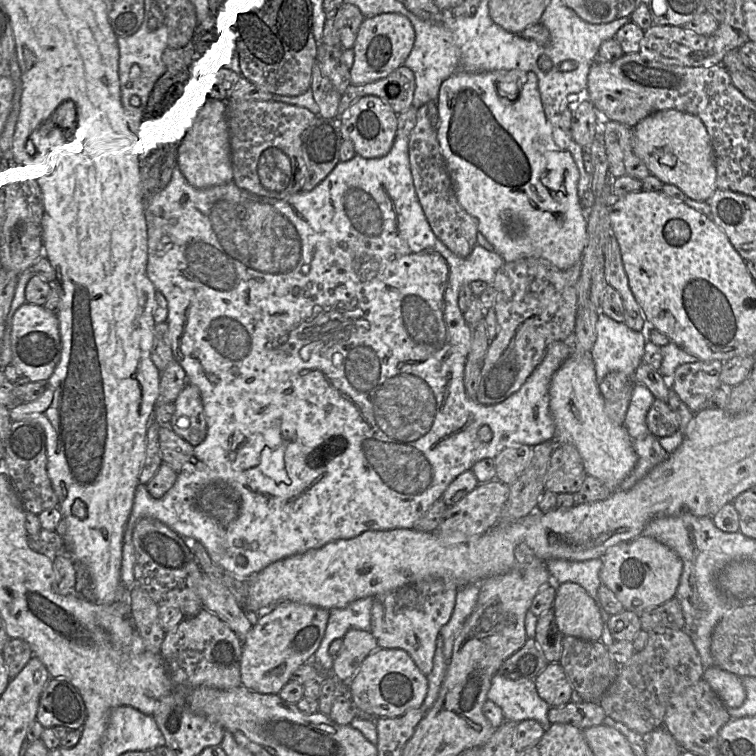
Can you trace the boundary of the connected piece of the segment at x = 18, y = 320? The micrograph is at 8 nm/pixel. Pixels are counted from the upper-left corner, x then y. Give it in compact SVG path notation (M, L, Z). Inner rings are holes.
M25 302L11 321L11 364L30 382L47 382L61 357L61 338L57 315L45 307Z

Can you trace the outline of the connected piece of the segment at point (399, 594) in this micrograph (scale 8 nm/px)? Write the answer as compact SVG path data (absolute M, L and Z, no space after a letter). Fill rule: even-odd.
M431 578L373 597L370 632L378 646L406 651L419 670L425 675L429 674L433 668L436 639L452 615L457 589L449 580Z

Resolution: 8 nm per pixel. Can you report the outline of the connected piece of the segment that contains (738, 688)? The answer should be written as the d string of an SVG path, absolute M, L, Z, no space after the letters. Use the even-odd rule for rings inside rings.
M712 665L704 669L703 679L727 708L737 708L743 704L746 692L740 676Z

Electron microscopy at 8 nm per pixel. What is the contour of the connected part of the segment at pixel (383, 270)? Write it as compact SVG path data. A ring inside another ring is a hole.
M397 134L390 152L384 157L364 158L355 154L354 157L348 161L338 162L333 170L311 191L300 191L284 199L274 199L253 194L238 187L234 181L207 188L196 188L188 183L176 164L173 168L172 176L167 186L159 189L150 201L146 201L145 219L148 236L147 276L155 288L161 291L167 300L168 317L166 322L169 326L173 356L186 372L187 383L195 385L201 393L207 421L207 435L201 444L194 447L191 459L183 465L181 471L178 472L174 485L163 497L159 499L153 498L147 489L147 485L139 483L137 486L132 510L123 537L121 581L127 590L135 585L135 548L132 536L136 523L142 518L156 519L167 525L185 539L200 542L205 547L210 559L215 565L222 567L228 573L240 580L248 580L250 577L278 560L296 554L302 554L311 549L320 548L334 540L353 538L363 532L372 530L391 530L396 528L412 529L415 523L426 513L429 507L435 501L441 499L442 494L449 484L461 473L470 470L476 462L485 458L494 459L505 448L518 447L521 445L533 447L546 441L555 441L555 424L549 405L549 385L555 372L572 353L572 344L570 342L555 341L551 343L546 350L543 360L521 388L501 403L495 405L482 405L476 400L469 398L465 392L463 379L465 363L470 351L470 329L464 320L463 312L461 312L458 307L459 291L462 286L477 280L485 282L488 286L492 286L496 273L505 264L505 262L496 252L487 251L479 245L475 246L469 256L465 258L458 257L452 253L433 233L419 202L413 182L409 160L409 136L406 136L405 134ZM483 425L488 426L492 431L492 439L487 443L480 441L478 438L478 430ZM206 490L208 493L206 497L203 498L203 501L211 501L204 505L208 508L208 511L202 510L197 506L198 498ZM236 508L238 509L237 515L231 521L228 521L228 519L219 520L215 516L209 514L210 510L222 510L223 515L229 516ZM238 555L242 555L246 558L247 561L245 565L240 566L236 563L236 556Z

